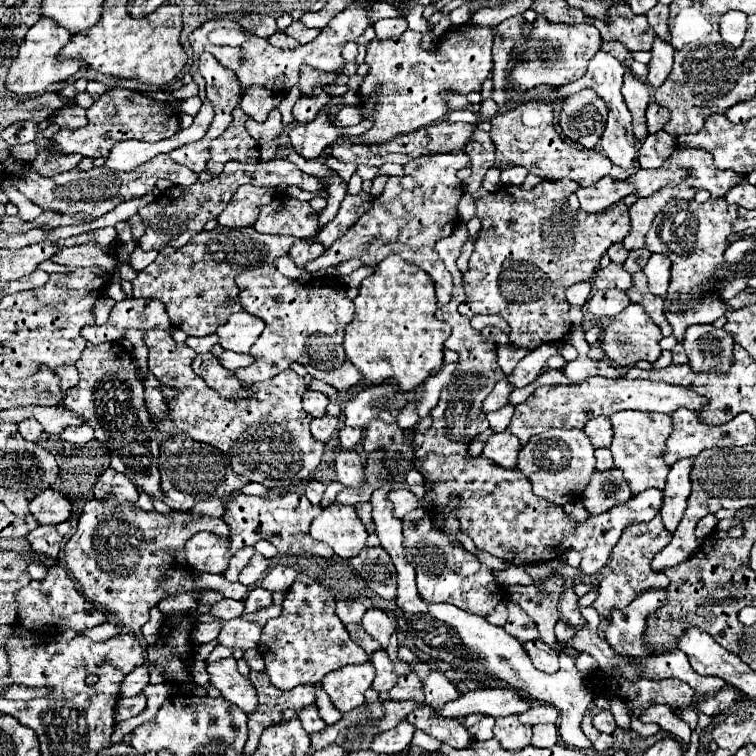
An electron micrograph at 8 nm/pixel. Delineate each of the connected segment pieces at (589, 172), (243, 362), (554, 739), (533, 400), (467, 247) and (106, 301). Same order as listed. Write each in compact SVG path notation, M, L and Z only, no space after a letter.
M542 101L522 103L512 110L498 113L492 119L490 137L496 145L496 155L498 155L498 161L496 161L498 166L496 167L501 171L504 167L520 165L542 179L568 177L568 179L578 181L580 187L590 187L598 179L608 175L610 167L612 167L608 157L604 157L600 151L594 151L594 149L590 151L584 147L578 149L574 143L560 139L560 135L554 129L554 109L550 103L542 103Z
M224 351L220 355L220 363L226 367L226 369L242 369L242 367L248 367L252 363L252 357L250 355L242 355L242 353L232 353L232 351Z
M536 725L534 735L532 735L532 745L534 747L552 747L558 743L558 729L556 725Z
M592 377L582 383L570 383L570 385L544 385L536 389L524 403L514 407L512 421L508 425L508 433L516 435L522 445L528 443L530 437L544 433L552 427L582 427L588 419L606 415L610 417L616 411L624 409L636 409L636 411L660 411L660 413L674 413L678 407L686 409L700 409L706 403L704 397L698 397L692 393L692 389L680 387L680 385L668 385L664 381L644 381L636 379L630 381L626 377L620 379L606 379L606 377Z
M466 241L464 247L462 247L462 253L460 253L460 257L458 257L458 269L460 269L462 273L468 271L468 259L470 259L470 255L472 255L472 249L474 249L474 243L472 243L472 241Z
M102 295L102 299L100 301L96 301L96 307L94 307L94 313L96 313L96 325L102 325L102 323L106 323L108 321L108 315L110 315L110 311L112 311L112 307L116 305L116 301L114 299L110 299L108 295Z

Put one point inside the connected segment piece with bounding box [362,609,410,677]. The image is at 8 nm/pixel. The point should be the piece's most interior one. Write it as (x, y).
(376, 623)

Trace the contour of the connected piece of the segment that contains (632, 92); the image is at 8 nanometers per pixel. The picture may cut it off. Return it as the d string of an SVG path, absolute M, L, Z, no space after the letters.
M626 71L624 85L622 85L624 101L632 113L632 125L634 125L634 137L644 143L648 137L646 129L646 107L650 103L650 87L636 79L632 73Z

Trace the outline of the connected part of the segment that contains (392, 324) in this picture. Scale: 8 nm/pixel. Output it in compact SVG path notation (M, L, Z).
M392 255L384 259L374 269L374 273L362 281L354 305L356 305L356 313L352 323L346 327L344 351L348 361L360 371L360 375L364 375L368 383L380 385L380 383L396 381L402 391L414 391L426 377L432 375L434 369L440 369L444 365L444 341L450 335L450 325L434 317L438 309L434 283L422 269L410 265L402 257Z

